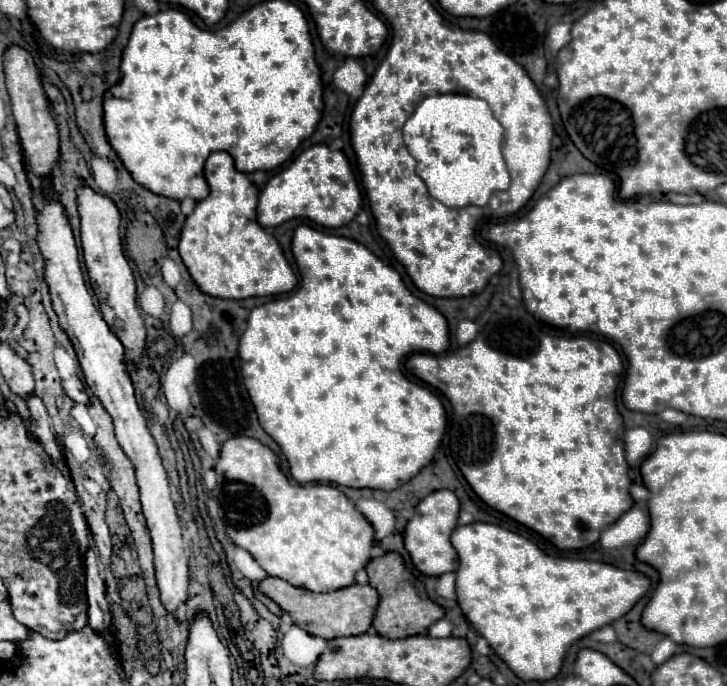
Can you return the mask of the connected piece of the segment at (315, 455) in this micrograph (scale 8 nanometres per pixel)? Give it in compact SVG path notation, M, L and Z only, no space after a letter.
M299 225L293 233L291 251L293 251L297 269L301 273L301 287L297 291L293 291L289 297L276 298L265 305L255 307L247 319L247 329L239 339L239 359L241 359L243 383L247 387L251 403L255 407L259 425L281 447L281 451L289 463L289 473L297 483L329 481L329 483L353 487L353 489L393 491L393 489L401 487L403 483L407 483L409 479L413 479L433 459L437 445L440 444L445 431L445 409L441 405L441 399L428 386L407 381L399 367L404 359L413 353L421 353L421 351L441 353L441 351L445 351L449 347L447 321L437 309L429 307L419 297L411 295L407 291L401 275L393 267L383 265L369 249L365 249L357 241L351 241L345 237L335 237L335 235L325 235L309 225Z

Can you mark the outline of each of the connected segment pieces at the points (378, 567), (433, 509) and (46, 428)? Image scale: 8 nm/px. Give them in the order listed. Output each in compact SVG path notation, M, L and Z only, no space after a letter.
M385 553L383 557L371 559L365 567L369 575L369 585L379 593L379 605L373 617L373 629L377 635L387 639L405 639L411 635L425 635L427 627L443 617L443 609L435 605L423 591L411 583L411 573L405 569L403 557L399 553Z
M441 489L435 493L429 493L425 499L421 499L415 507L415 515L409 519L409 523L405 525L405 535L403 535L403 543L407 553L411 555L411 563L413 567L429 577L439 577L443 573L451 573L459 567L459 559L457 553L449 541L451 531L455 529L455 521L459 515L459 499L455 497L455 493Z
M31 393L27 397L27 407L31 411L31 435L47 449L49 457L57 463L63 457L63 453L61 453L61 449L55 441L55 433L49 425L49 415L47 415L45 405L41 403L41 399L35 393Z

